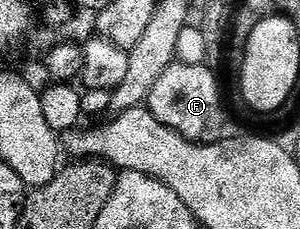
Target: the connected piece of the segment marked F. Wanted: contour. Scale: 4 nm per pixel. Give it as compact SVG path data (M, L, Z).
M175 63L155 82L147 107L163 126L175 130L183 138L194 142L216 142L222 139L221 127L225 124L225 112L221 109L221 88L217 76L205 64L185 65Z

